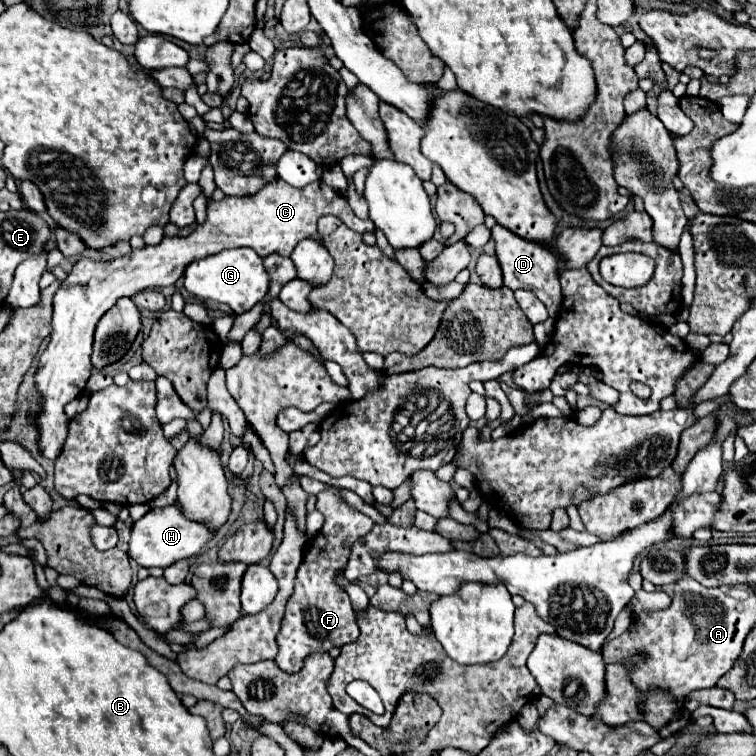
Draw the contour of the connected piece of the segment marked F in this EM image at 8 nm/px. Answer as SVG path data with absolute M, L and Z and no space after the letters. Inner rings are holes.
M323 490L317 494L317 510L325 516L325 524L307 546L305 558L297 570L295 590L287 600L281 630L277 634L279 654L275 656L275 664L287 674L299 672L309 654L327 652L329 648L349 644L359 636L351 602L335 584L335 576L345 568L349 546L373 528L373 520L359 510L353 510L339 494L335 494L335 490Z

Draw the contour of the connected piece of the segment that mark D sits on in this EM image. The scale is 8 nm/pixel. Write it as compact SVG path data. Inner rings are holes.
M499 224L491 230L491 236L497 244L495 254L497 254L501 270L503 270L505 286L511 288L511 290L529 290L529 292L533 292L545 304L545 308L549 310L549 316L555 318L559 308L561 308L561 302L563 302L555 254L551 250L547 250L545 246L541 246L541 244L535 244L535 242L519 238L517 234L511 234L509 230L505 230Z

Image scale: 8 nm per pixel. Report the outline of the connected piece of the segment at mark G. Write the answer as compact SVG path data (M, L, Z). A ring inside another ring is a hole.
M233 248L223 250L205 260L191 262L189 268L185 270L183 286L199 300L211 298L227 304L235 314L243 314L265 300L269 290L269 276L263 266L263 258L253 248Z

